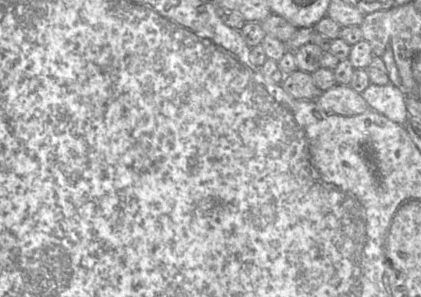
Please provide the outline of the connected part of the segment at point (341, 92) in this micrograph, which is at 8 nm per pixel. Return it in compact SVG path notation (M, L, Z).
M336 84L326 91L319 92L314 101L328 114L354 116L370 109L362 95L349 85Z

